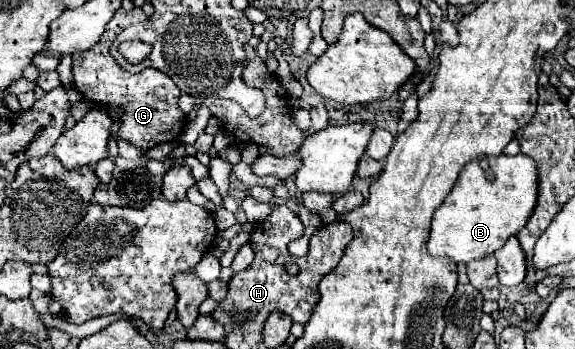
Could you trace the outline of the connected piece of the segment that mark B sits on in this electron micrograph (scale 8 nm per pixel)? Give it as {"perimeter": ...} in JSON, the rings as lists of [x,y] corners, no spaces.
{"perimeter":[[[497,156],[491,166],[495,172],[495,180],[489,182],[485,170],[479,162],[465,164],[461,170],[453,190],[447,194],[443,204],[435,210],[431,236],[427,242],[431,256],[449,256],[457,264],[471,262],[477,258],[491,256],[497,248],[501,248],[511,236],[523,228],[537,204],[537,166],[525,156]]]}

